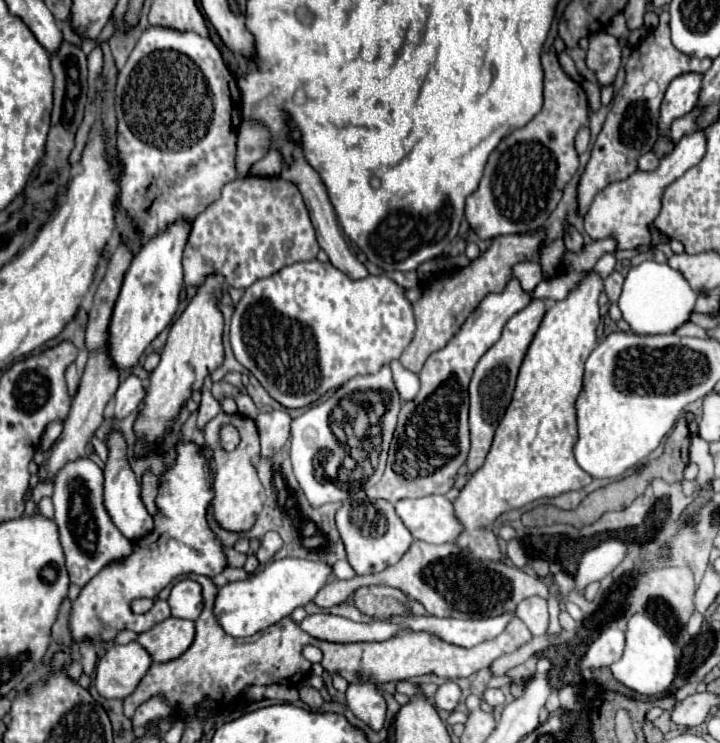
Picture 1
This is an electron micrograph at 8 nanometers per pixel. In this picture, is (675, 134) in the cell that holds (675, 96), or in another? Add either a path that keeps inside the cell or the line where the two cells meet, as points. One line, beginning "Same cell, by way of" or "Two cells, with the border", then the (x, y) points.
Two cells, with the border (668, 135), (670, 132), (670, 127), (676, 119), (679, 119), (680, 117), (683, 117), (684, 115), (690, 113), (690, 111), (695, 110)

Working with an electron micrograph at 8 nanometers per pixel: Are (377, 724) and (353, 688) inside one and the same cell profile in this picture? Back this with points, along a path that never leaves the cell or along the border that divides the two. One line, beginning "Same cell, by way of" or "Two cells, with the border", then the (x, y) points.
Same cell, by way of (373, 714)

